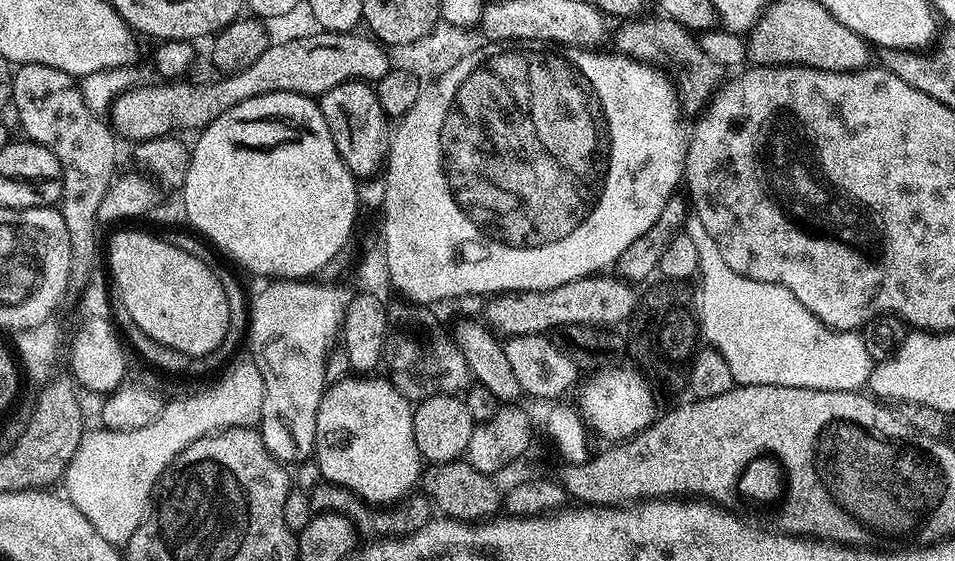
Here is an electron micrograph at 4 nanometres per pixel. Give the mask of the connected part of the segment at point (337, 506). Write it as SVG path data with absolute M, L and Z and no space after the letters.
M320 482L316 489L311 489L308 501L313 513L333 512L344 515L356 527L361 537L372 542L395 540L397 536L414 534L422 526L426 526L434 518L434 505L427 495L409 495L407 498L388 507L367 504L358 494L346 490L337 484Z

